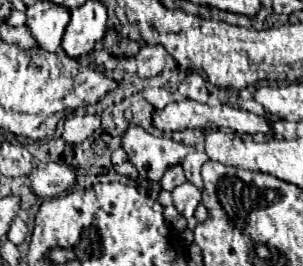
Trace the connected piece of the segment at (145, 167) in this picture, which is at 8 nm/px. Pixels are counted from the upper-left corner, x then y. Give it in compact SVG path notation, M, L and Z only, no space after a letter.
M130 126L124 134L122 148L128 152L130 162L136 166L140 176L160 182L162 174L170 168L180 164L194 146L178 144L166 136L152 136L140 126Z

